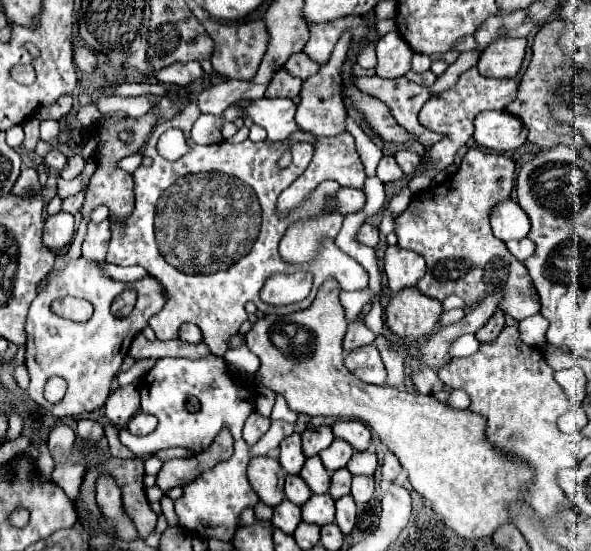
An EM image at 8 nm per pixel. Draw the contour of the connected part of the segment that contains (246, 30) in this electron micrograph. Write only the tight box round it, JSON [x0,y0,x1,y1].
[203,20,269,80]

